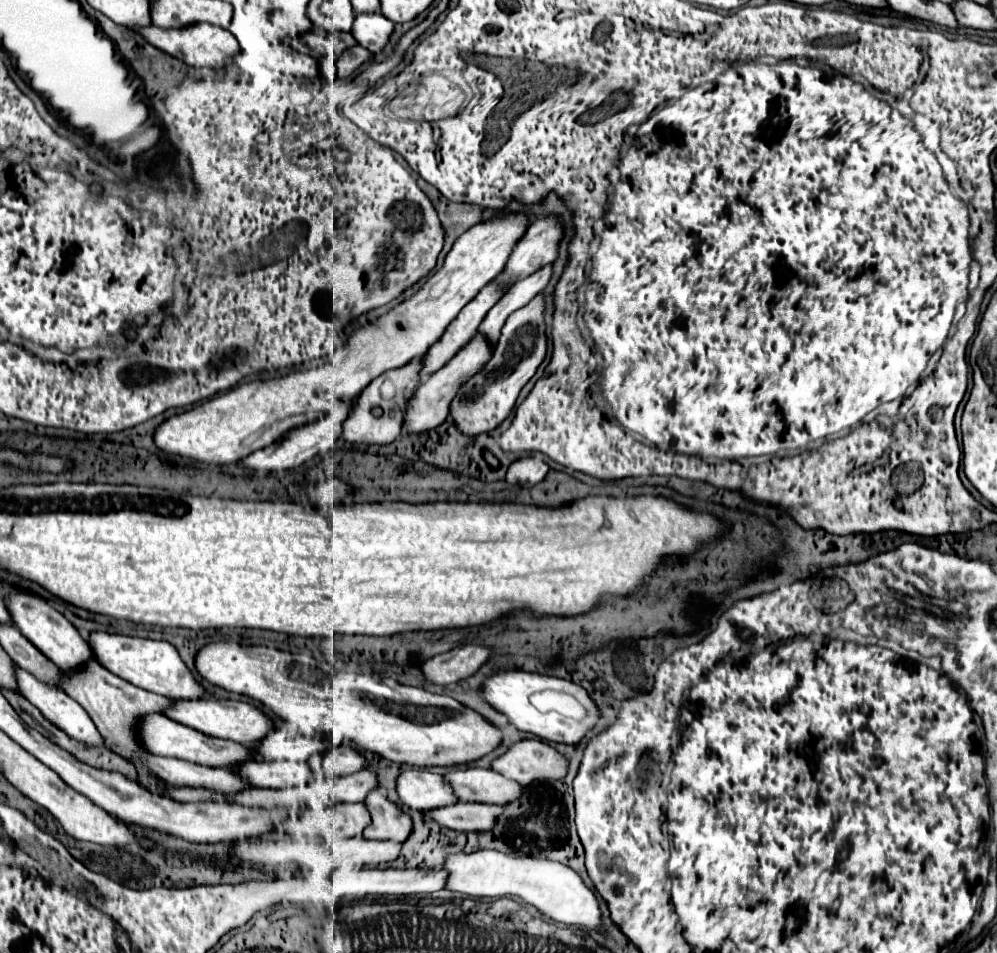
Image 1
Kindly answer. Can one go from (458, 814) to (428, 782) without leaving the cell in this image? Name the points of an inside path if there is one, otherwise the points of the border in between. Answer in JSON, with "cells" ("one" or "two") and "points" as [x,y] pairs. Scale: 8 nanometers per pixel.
{"cells":"two","points":[[425,813],[436,808],[443,808],[449,805],[457,804],[459,801]]}

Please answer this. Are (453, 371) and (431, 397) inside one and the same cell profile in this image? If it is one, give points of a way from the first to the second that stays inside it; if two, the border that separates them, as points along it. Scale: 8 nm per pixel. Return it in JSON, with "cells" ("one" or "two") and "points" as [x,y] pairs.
{"cells":"one","points":[[431,395]]}

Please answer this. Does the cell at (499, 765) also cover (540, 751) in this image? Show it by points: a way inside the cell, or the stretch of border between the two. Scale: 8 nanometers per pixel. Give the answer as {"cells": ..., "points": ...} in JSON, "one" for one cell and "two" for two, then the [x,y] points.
{"cells":"one","points":[[537,747]]}

